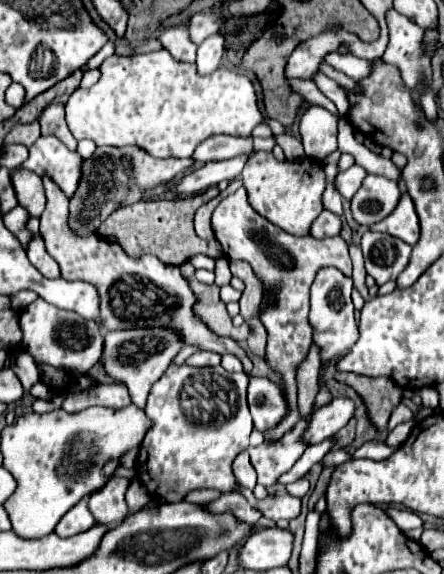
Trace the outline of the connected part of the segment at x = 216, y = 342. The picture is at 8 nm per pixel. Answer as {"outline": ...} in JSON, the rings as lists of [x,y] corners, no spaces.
{"outline":[[[43,177],[45,193],[47,193],[47,207],[41,215],[41,235],[45,239],[45,247],[49,255],[57,261],[61,269],[61,277],[67,281],[89,281],[99,289],[101,295],[101,321],[103,327],[109,331],[115,329],[135,329],[135,327],[157,327],[169,325],[173,329],[181,329],[181,337],[185,337],[185,345],[197,345],[205,351],[217,351],[221,355],[231,353],[239,357],[243,363],[243,371],[249,373],[253,369],[251,359],[247,357],[245,349],[239,347],[237,341],[219,337],[209,327],[193,315],[195,295],[189,289],[189,283],[181,277],[179,267],[165,265],[153,255],[129,257],[121,245],[111,245],[103,237],[77,237],[67,227],[67,203],[69,199],[53,183],[49,177]]]}

